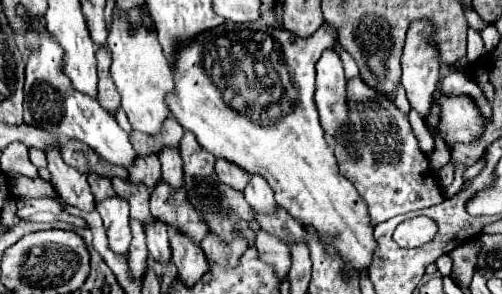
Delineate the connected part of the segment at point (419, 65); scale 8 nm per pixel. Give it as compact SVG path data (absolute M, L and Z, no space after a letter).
M414 21L408 29L402 55L402 85L410 107L418 111L420 117L430 109L440 71L436 47L428 41L430 33L432 27L426 21Z

